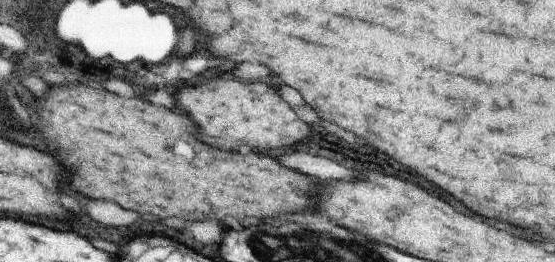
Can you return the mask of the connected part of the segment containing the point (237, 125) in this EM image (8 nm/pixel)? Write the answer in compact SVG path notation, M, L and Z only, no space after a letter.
M213 78L209 80L207 96L205 84L201 84L193 86L191 90L189 86L179 90L175 98L187 114L193 114L195 124L201 128L199 138L205 144L213 144L223 150L237 150L239 146L249 146L253 150L275 150L297 144L309 136L309 126L297 118L295 110L285 104L275 92L275 88L271 88L269 84L249 84L241 80Z

